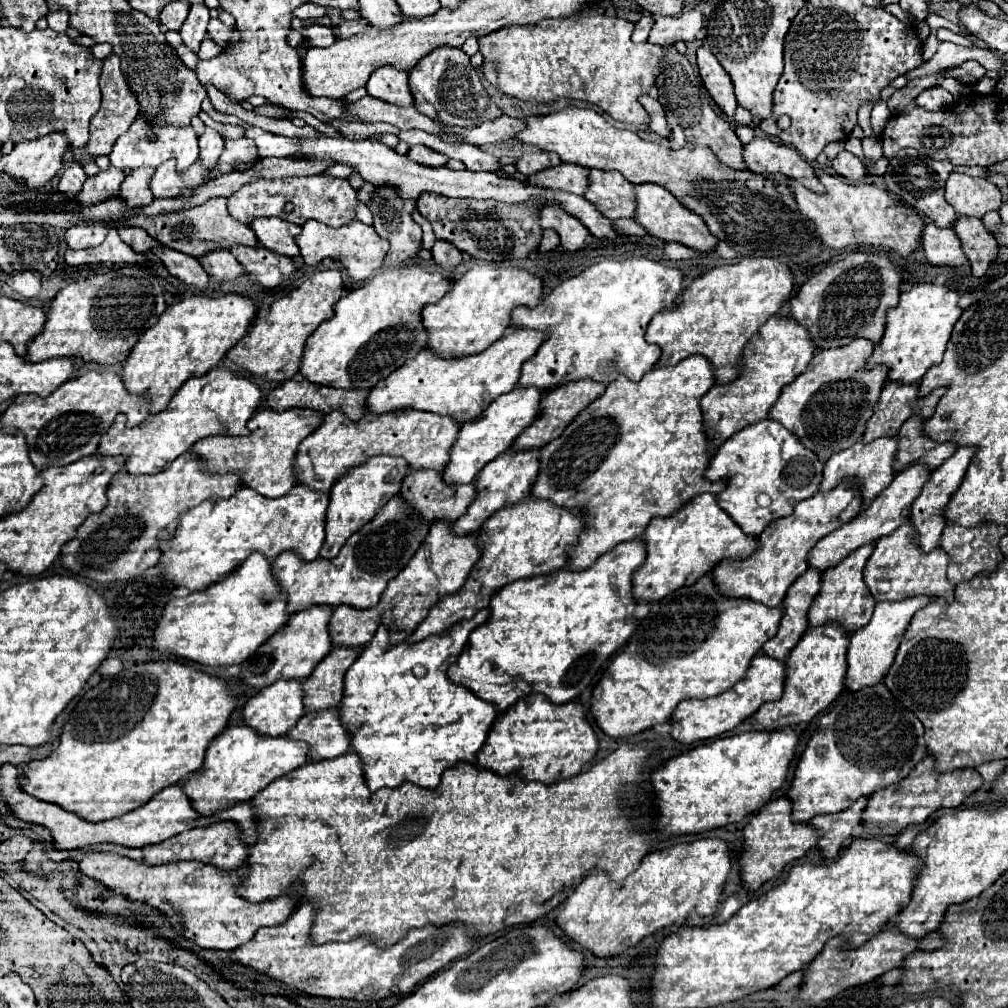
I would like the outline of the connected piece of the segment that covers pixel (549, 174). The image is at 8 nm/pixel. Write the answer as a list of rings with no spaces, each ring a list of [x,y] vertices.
[[[563,162],[559,166],[549,166],[549,168],[545,168],[537,174],[527,176],[525,182],[533,184],[533,186],[539,186],[539,188],[583,194],[585,188],[587,188],[587,168]]]

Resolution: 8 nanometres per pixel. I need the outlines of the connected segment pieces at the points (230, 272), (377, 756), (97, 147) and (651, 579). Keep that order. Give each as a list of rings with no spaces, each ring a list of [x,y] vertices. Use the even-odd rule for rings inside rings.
[[[211,250],[211,254],[205,254],[203,258],[199,258],[199,262],[207,270],[207,274],[217,282],[233,280],[243,274],[243,266],[229,250]]]
[[[489,608],[479,610],[471,620],[453,624],[443,634],[433,634],[427,640],[419,640],[415,644],[409,640],[391,644],[389,630],[385,626],[379,626],[373,640],[363,648],[357,662],[347,670],[341,702],[341,722],[353,734],[351,748],[363,760],[369,790],[379,790],[383,786],[397,788],[405,780],[415,782],[423,788],[435,788],[441,780],[443,770],[455,766],[461,760],[475,764],[477,752],[485,744],[497,718],[497,708],[491,702],[479,700],[469,688],[451,682],[447,676],[447,668],[461,654],[471,630],[475,630],[479,624],[485,624],[485,620],[489,620]],[[417,664],[427,668],[427,674],[421,678],[413,674],[413,668]]]
[[[111,54],[105,58],[103,64],[103,72],[101,72],[101,92],[103,92],[103,100],[101,100],[101,108],[99,112],[91,118],[91,128],[89,128],[89,142],[85,146],[85,150],[93,156],[99,154],[109,154],[111,146],[115,144],[115,140],[125,134],[131,126],[131,122],[137,118],[139,114],[139,104],[135,102],[135,94],[131,94],[131,88],[127,86],[127,80],[123,80],[123,72],[121,72],[121,62],[117,54]]]
[[[709,492],[695,496],[695,500],[667,518],[653,518],[643,538],[647,542],[647,560],[643,568],[635,572],[635,598],[649,602],[661,600],[673,590],[697,582],[723,558],[747,558],[759,546],[757,538],[745,534],[719,506],[717,496]]]

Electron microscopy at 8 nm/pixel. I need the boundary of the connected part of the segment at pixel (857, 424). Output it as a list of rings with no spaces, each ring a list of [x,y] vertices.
[[[859,338],[841,348],[817,350],[807,370],[783,388],[779,400],[769,412],[769,418],[781,422],[793,434],[799,434],[803,444],[821,460],[853,446],[861,440],[865,424],[875,412],[875,404],[889,374],[883,364],[867,368],[873,348],[875,344],[871,340]]]

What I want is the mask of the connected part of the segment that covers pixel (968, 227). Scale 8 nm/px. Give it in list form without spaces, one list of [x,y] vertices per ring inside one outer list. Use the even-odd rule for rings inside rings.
[[[959,216],[953,222],[953,230],[959,236],[963,252],[971,262],[973,276],[983,276],[999,250],[995,238],[991,236],[991,232],[983,226],[979,218]]]

